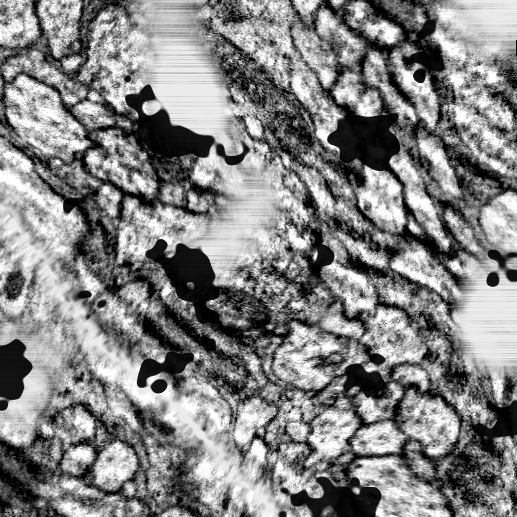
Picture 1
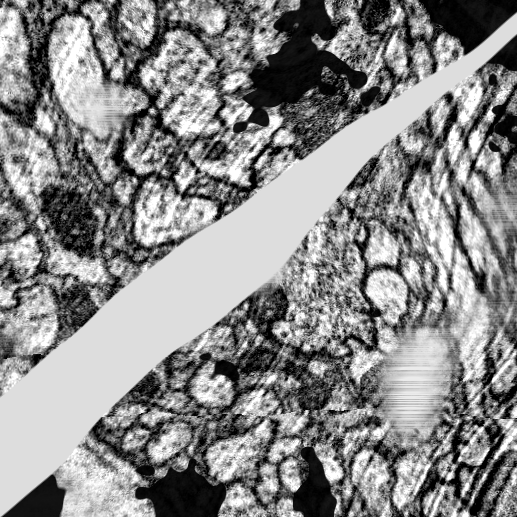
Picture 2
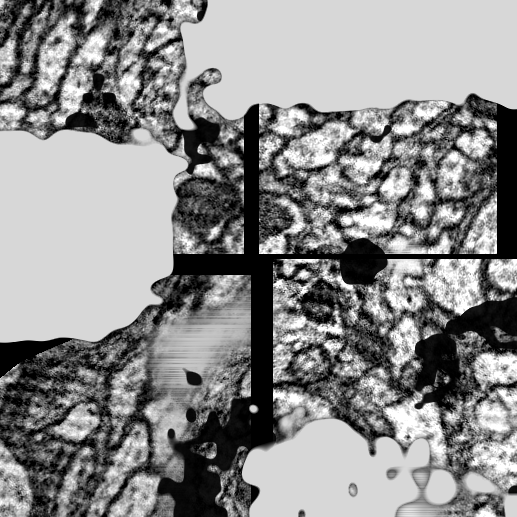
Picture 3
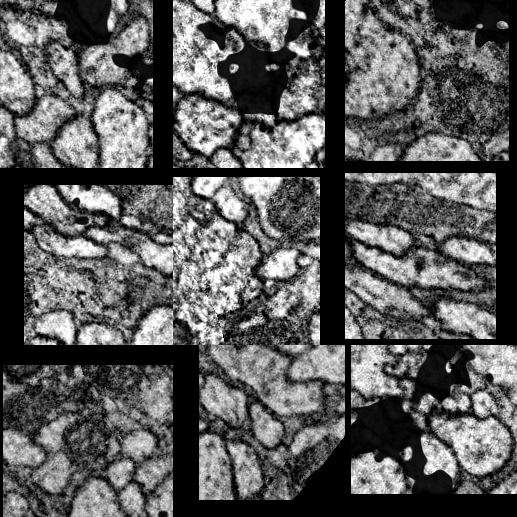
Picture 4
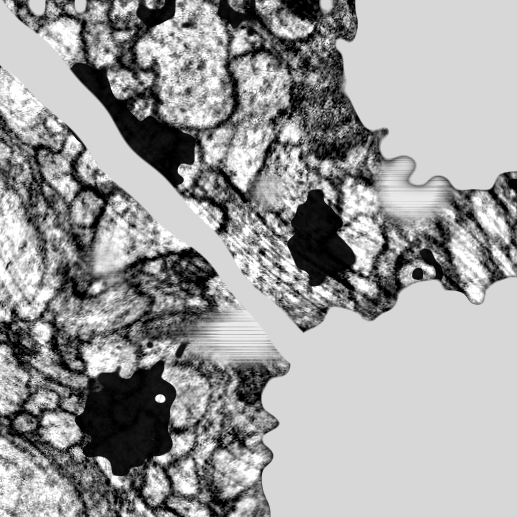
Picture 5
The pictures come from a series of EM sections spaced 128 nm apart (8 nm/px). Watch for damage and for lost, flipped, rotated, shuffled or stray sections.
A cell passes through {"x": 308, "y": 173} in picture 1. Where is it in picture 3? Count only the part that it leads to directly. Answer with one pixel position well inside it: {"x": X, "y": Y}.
{"x": 130, "y": 52}

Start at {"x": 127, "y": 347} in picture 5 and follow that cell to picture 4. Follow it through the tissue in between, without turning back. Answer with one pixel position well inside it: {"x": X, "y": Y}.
{"x": 15, "y": 447}

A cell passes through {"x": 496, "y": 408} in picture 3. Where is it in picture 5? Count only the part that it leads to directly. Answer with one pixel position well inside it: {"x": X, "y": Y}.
{"x": 46, "y": 400}

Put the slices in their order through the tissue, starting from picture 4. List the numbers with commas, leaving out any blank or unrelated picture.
4, 5, 2, 3, 1

